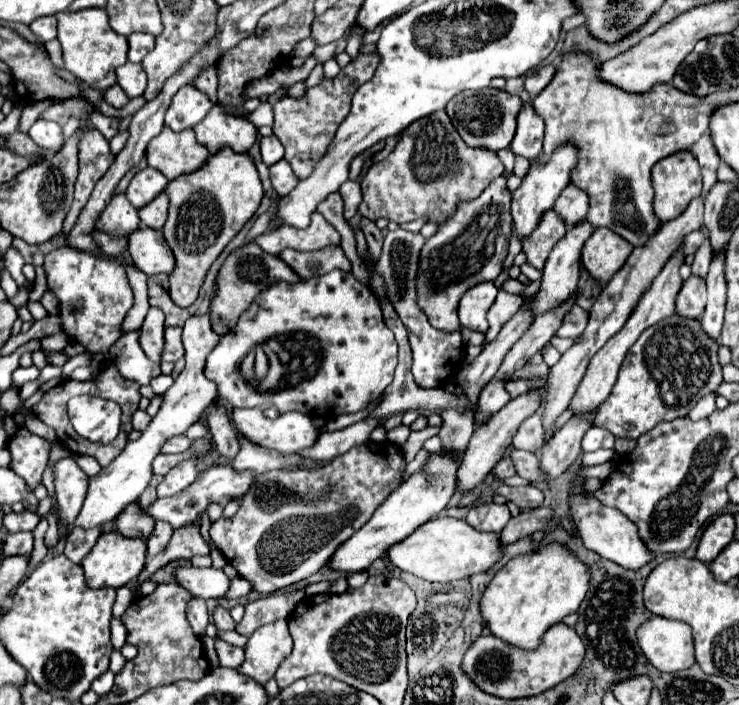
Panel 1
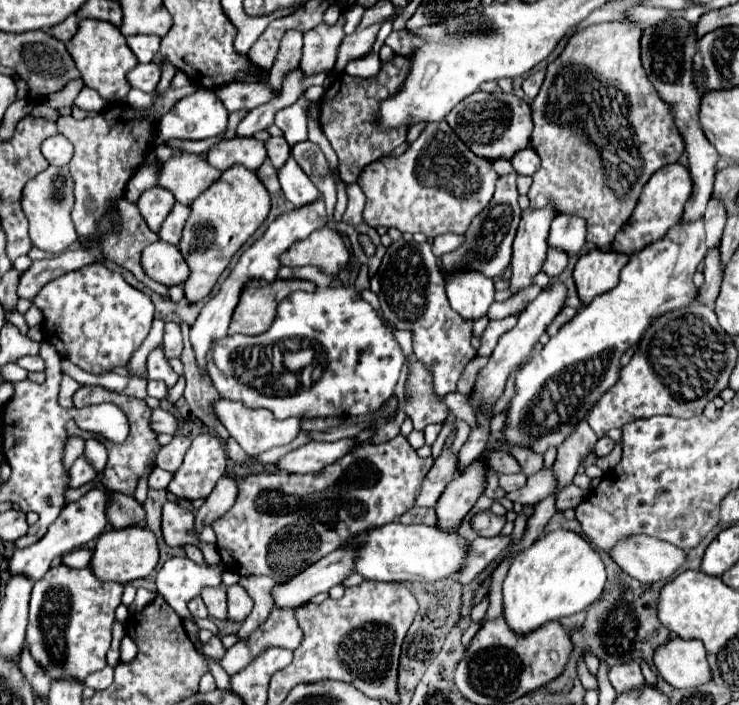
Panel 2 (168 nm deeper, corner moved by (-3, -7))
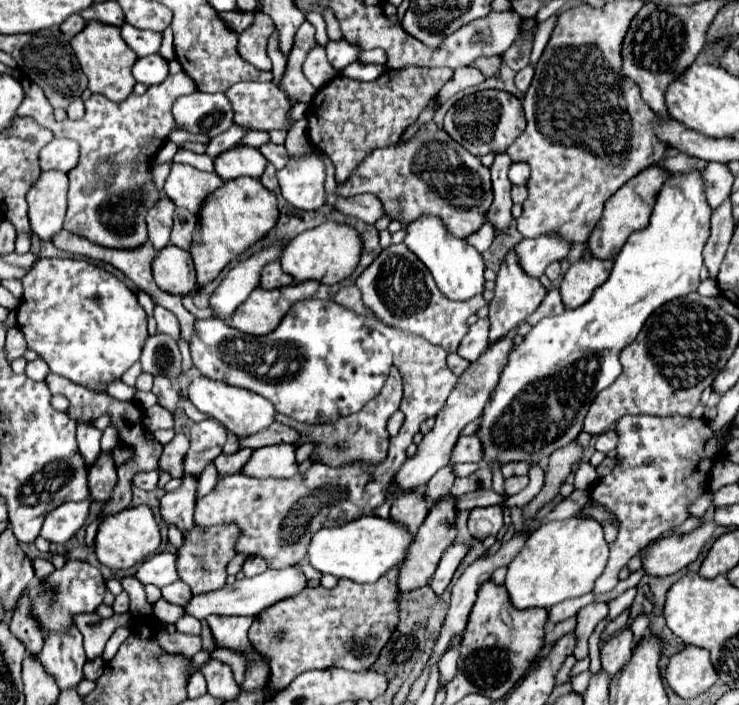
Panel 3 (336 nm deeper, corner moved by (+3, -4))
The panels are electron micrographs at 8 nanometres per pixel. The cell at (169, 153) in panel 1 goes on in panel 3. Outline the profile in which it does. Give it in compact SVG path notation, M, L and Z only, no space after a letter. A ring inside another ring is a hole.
M172 164L164 182L164 194L178 206L198 212L210 192L220 188L224 180L216 172L200 172L188 164Z

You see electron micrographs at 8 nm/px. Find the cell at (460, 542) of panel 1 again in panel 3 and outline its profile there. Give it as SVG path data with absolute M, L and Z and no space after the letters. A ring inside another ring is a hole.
M360 516L338 528L322 528L312 536L308 558L310 564L322 574L348 578L354 582L376 582L390 568L400 568L408 556L414 534L404 524L384 520L378 516Z

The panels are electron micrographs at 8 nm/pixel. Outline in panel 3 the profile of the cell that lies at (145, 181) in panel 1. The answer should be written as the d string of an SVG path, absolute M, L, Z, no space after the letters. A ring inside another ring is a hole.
M162 196L156 206L148 210L146 224L148 224L148 240L154 244L156 250L168 246L170 242L170 228L172 228L172 214L174 214L174 204L166 196Z

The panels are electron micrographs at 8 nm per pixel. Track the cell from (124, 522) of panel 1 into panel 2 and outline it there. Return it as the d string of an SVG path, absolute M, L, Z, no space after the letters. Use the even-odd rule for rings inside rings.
M108 491L108 505L106 505L106 517L116 527L130 527L144 521L144 509L138 501L134 501L132 495L124 495L118 491Z

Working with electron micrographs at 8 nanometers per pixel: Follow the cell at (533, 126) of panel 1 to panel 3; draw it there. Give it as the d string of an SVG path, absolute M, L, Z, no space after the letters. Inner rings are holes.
M524 162L512 164L508 176L510 176L510 182L512 182L512 184L526 184L528 178L530 178L530 168L528 168L528 164L524 164Z

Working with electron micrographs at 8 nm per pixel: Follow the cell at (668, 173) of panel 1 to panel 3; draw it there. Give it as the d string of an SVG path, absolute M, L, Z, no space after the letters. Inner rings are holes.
M648 166L644 172L636 174L632 180L628 180L628 184L624 184L604 206L604 216L600 218L600 222L596 224L590 240L588 240L588 246L592 250L592 254L600 260L606 260L606 258L614 258L620 248L624 246L624 242L628 240L628 236L632 232L638 232L638 230L644 230L648 226L648 220L650 220L650 214L652 214L652 208L654 208L654 202L656 202L656 196L660 194L664 182L668 180L670 172L664 170L662 166Z

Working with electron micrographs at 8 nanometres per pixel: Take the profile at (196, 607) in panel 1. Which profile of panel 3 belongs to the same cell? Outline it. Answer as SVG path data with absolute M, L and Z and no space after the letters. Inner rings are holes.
M178 580L178 582L162 588L162 598L166 598L170 604L184 606L184 604L188 604L188 600L192 598L192 592L190 592L188 584L184 584L182 580Z

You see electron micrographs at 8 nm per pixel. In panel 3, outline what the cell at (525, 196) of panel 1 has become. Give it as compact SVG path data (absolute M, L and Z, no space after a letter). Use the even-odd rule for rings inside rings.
M514 248L506 254L506 258L500 264L500 272L496 278L496 296L490 302L490 344L496 342L498 338L502 338L506 332L514 330L520 322L524 322L544 300L546 290L540 284L540 280L536 280L536 276L528 276L528 272L524 272L520 268L520 264L516 264L516 252Z

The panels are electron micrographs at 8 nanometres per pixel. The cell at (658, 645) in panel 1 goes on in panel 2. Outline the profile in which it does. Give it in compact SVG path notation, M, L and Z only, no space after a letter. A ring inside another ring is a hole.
M672 635L672 639L656 651L654 663L664 681L676 689L690 689L712 681L704 643L696 639L684 641Z

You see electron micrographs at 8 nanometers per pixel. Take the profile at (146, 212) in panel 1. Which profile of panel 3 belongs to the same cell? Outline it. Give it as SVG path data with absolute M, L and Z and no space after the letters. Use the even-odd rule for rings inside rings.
M176 208L176 220L172 224L170 242L186 250L192 240L192 230L196 228L196 224L198 224L198 216L192 216L192 212L182 212L180 208Z

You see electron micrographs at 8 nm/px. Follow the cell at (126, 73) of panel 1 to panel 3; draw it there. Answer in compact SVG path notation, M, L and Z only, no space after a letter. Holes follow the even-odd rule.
M160 54L144 56L136 60L136 64L132 66L132 74L140 84L160 84L168 76L168 62Z

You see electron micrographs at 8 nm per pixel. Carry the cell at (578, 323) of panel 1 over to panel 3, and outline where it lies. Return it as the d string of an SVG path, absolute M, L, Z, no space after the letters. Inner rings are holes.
M554 288L554 290L550 290L550 292L546 294L546 298L544 298L542 304L538 306L538 310L536 310L532 316L526 318L526 322L528 322L530 326L536 326L542 318L562 314L564 310L566 310L566 306L564 306L564 302L562 302L562 298L560 298L560 290Z

